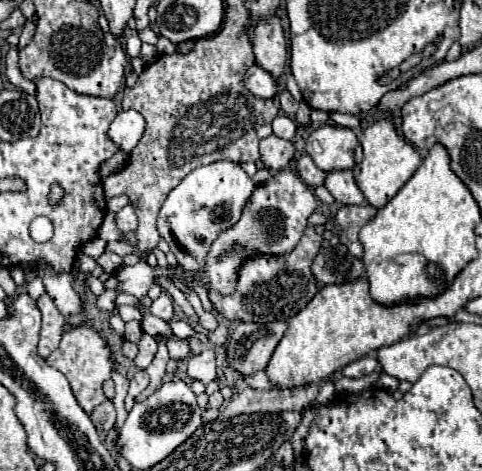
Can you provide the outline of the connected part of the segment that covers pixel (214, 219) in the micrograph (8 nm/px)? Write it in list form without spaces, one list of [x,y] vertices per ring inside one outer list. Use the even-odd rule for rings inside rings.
[[[214,162],[208,166],[200,166],[192,170],[166,198],[160,208],[156,228],[160,236],[170,244],[172,254],[178,258],[178,266],[190,274],[198,274],[206,256],[210,252],[210,244],[218,238],[220,232],[232,228],[254,192],[252,178],[234,162]]]

